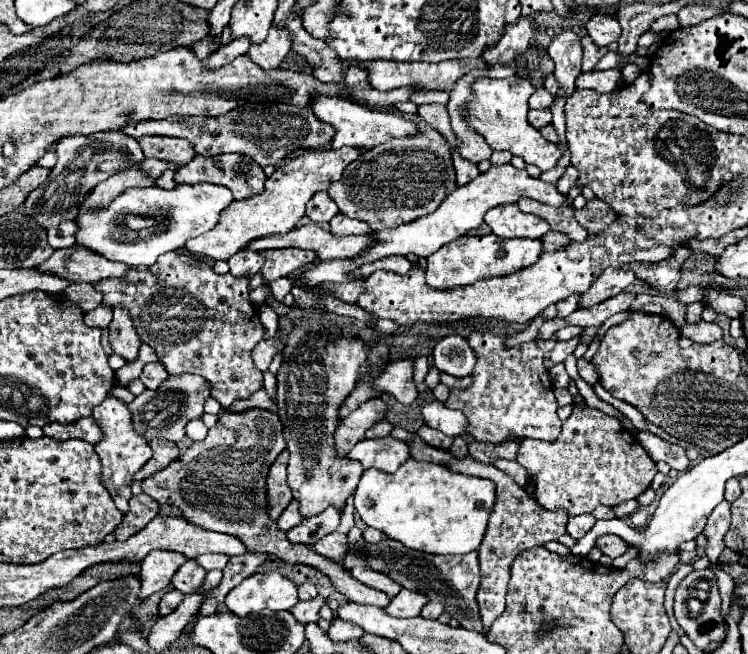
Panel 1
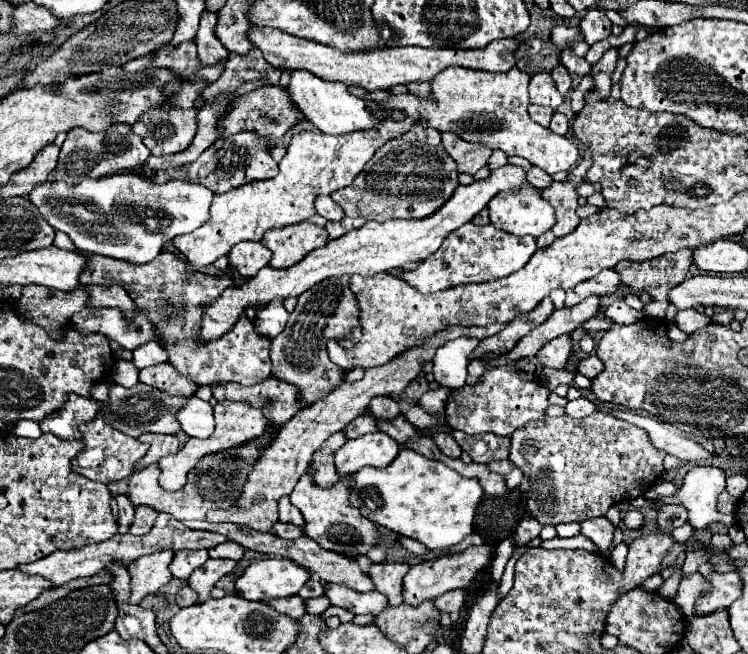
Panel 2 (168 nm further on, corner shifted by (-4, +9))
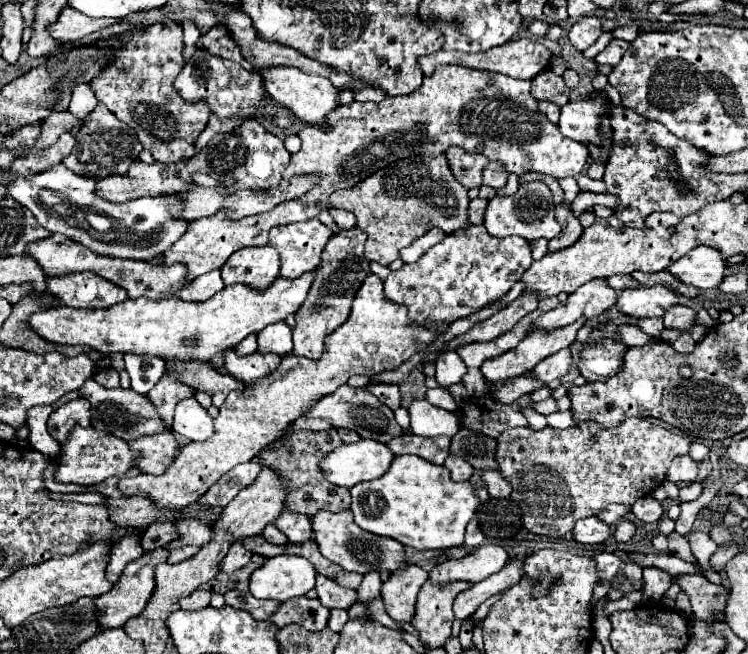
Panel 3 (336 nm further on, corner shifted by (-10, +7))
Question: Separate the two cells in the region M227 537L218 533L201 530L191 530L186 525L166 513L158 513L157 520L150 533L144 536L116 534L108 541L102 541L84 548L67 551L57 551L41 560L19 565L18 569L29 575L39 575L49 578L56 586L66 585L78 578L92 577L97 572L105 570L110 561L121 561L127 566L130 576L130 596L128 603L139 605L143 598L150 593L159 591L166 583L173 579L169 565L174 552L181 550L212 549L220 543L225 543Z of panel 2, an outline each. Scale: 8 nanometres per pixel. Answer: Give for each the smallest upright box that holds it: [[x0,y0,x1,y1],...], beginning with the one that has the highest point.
[[18,513,227,586],[127,550,174,605]]

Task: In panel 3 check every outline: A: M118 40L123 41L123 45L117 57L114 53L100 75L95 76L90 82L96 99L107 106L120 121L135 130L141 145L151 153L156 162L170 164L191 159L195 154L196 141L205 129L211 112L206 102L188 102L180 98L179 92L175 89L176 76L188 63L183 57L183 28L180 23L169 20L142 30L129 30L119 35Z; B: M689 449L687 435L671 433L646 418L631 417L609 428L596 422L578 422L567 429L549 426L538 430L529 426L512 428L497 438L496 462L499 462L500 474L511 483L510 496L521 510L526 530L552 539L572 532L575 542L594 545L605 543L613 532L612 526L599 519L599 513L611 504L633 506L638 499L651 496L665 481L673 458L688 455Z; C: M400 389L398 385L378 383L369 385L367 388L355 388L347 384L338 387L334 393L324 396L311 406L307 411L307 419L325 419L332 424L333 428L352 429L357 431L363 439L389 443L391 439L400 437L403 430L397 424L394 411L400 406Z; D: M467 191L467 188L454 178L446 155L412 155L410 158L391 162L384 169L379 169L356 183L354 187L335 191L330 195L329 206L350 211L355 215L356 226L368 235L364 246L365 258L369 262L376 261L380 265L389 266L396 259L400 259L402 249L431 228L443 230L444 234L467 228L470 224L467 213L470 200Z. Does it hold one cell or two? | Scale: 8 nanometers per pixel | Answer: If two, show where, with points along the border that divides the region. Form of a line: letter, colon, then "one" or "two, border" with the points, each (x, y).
A: one
B: two, border (597, 516), (581, 518), (574, 525), (572, 531)
C: two, border (367, 387), (380, 400), (393, 411)
D: one

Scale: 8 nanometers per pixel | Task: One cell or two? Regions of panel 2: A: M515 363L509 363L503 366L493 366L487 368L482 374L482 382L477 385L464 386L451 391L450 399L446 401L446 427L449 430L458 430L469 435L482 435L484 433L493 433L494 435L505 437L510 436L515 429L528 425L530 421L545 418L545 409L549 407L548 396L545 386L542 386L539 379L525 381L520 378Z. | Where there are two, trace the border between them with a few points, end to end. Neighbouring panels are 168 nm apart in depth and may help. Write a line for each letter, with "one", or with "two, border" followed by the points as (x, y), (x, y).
A: one

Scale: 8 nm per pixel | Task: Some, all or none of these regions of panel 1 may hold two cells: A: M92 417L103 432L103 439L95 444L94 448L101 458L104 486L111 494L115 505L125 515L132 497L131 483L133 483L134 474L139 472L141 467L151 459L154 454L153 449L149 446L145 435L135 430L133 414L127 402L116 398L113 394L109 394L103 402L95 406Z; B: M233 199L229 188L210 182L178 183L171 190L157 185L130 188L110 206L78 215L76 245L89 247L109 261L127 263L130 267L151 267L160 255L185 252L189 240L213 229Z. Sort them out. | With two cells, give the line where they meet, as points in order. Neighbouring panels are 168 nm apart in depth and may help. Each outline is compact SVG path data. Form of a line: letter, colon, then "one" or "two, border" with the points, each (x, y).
A: one
B: one

